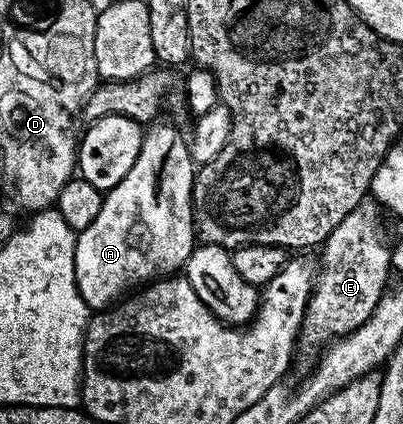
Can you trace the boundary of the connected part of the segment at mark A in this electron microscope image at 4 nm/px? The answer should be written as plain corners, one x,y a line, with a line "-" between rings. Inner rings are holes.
152,123
146,129
141,154
137,154
137,162
133,162
129,174
125,174
117,186
106,189
101,214
97,214
93,223
76,235
75,277
81,298
87,303
88,309
102,310
116,303
128,290
178,273
197,246
195,214
191,206
197,165
191,158
191,149
185,136
173,125
159,123

